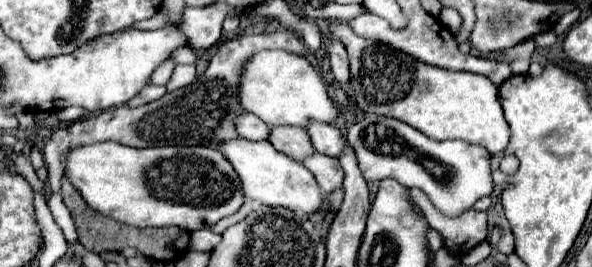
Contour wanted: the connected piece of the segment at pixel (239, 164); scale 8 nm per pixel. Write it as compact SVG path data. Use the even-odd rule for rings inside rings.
M233 138L217 148L221 154L225 154L225 158L229 158L231 166L237 170L237 176L241 178L241 192L245 194L245 198L259 200L267 206L285 206L299 216L307 216L319 210L323 194L315 182L315 176L301 162L277 152L269 142Z

